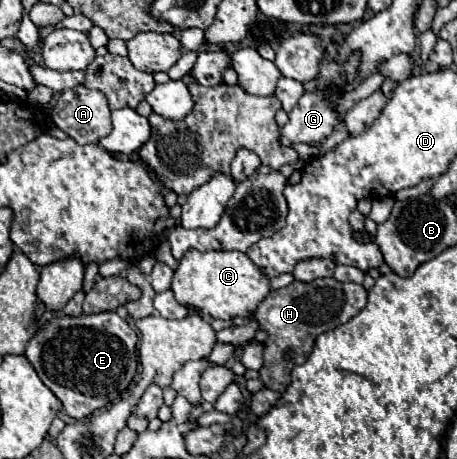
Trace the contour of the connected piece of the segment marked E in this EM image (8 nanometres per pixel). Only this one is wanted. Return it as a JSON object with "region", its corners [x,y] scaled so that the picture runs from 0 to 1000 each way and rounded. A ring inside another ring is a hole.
{"region":[[[217,680],[217,684],[177,684],[177,688],[120,688],[98,702],[81,728],[68,736],[55,776],[77,802],[90,832],[133,871],[142,898],[155,911],[190,911],[204,893],[234,885],[247,867],[269,858],[282,845],[300,810],[300,771],[295,771],[300,728],[295,719],[256,688],[256,680]]]}

